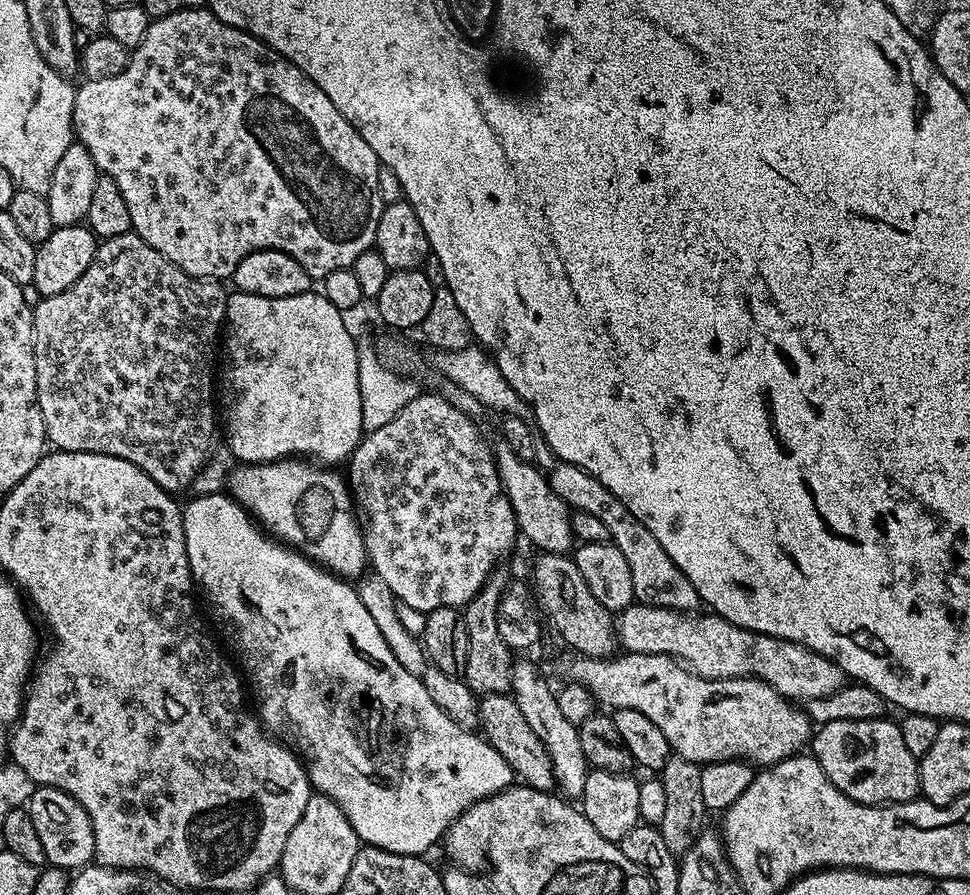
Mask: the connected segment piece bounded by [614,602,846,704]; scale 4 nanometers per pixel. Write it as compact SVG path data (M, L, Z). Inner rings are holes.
M633 602L629 608L619 613L614 620L619 647L624 652L633 652L634 654L672 656L681 664L689 666L693 672L712 680L754 677L756 680L767 682L768 685L778 690L789 700L804 704L814 698L828 697L842 688L845 683L844 672L836 663L824 655L810 650L805 644L774 638L772 635L758 634L756 631L748 631L713 612L698 615L694 612L675 612L669 608L655 608L643 602Z

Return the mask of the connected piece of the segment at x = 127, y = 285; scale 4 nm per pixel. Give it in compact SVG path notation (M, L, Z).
M130 231L126 234L118 234L114 238L104 240L96 249L96 256L90 262L90 266L86 270L86 274L82 274L82 278L78 278L78 282L74 282L74 286L70 286L66 290L62 290L62 294L54 294L41 299L40 303L35 305L32 310L32 352L36 355L36 397L38 398L38 406L42 410L42 422L44 429L48 435L47 443L53 449L62 452L93 452L94 454L110 454L114 458L126 458L126 462L134 462L134 466L138 466L150 478L154 478L154 482L158 482L158 486L162 486L164 491L169 494L177 494L176 492L184 492L196 480L196 475L200 472L200 467L208 460L208 451L212 448L212 435L215 434L216 428L218 432L218 408L212 405L212 371L218 368L218 341L222 336L222 329L226 324L226 313L228 311L229 293L224 292L225 285L218 280L205 280L198 276L186 274L178 266L174 266L174 262L170 262L162 254L158 254L158 250L154 250L141 236Z

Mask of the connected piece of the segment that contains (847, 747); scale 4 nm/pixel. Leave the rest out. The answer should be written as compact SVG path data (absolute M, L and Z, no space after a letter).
M895 719L826 722L815 729L810 752L826 770L826 778L854 802L870 805L906 804L920 796L918 758L906 750L902 730Z

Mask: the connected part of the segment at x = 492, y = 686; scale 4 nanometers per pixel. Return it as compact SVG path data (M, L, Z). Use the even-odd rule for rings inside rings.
M504 567L493 568L491 574L488 575L487 582L478 590L478 594L474 594L471 602L464 605L462 609L466 626L466 666L462 679L468 689L480 698L494 694L506 696L512 690L514 653L506 646L506 642L502 642L502 634L498 630L498 602L514 579L514 573Z

